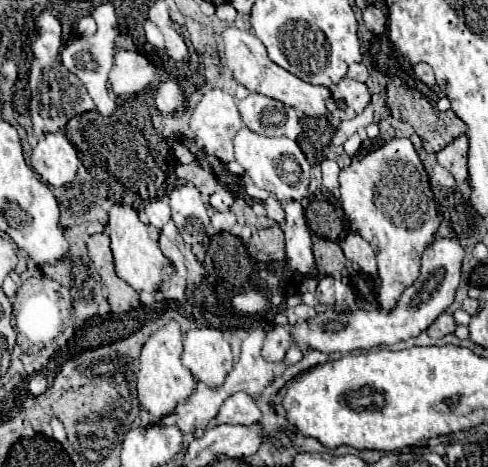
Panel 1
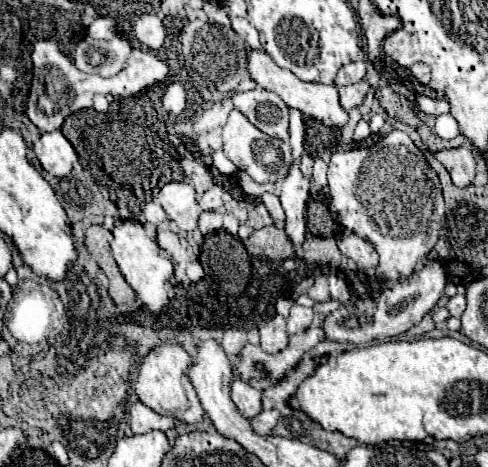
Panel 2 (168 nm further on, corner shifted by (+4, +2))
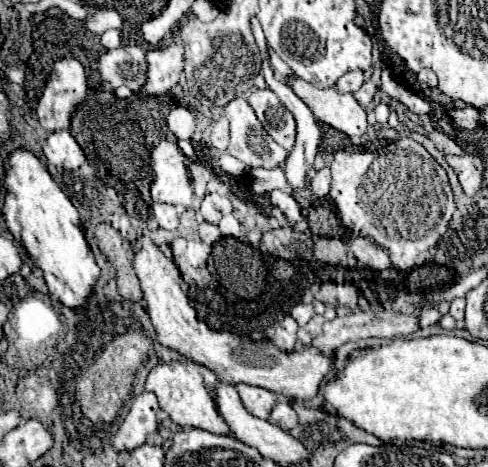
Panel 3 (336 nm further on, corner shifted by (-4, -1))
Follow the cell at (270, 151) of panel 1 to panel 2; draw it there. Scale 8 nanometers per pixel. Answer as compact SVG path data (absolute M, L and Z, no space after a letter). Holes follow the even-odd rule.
M232 110L230 118L224 126L222 138L224 138L224 154L240 170L248 172L254 182L278 184L288 176L288 166L292 166L292 146L288 146L288 142L282 142L278 138L272 138L272 136L260 132L254 124L248 122L248 118L242 112Z

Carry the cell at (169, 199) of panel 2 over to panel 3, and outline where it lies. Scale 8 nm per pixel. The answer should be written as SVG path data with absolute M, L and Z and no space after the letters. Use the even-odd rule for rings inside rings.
M160 141L150 151L152 161L152 185L150 193L154 201L170 203L182 209L192 207L192 185L184 163L184 153L172 141Z

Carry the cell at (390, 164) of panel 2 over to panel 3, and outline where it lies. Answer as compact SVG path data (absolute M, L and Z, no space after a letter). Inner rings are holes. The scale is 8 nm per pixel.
M402 137L376 153L338 151L334 155L330 169L332 169L330 197L338 207L342 223L354 233L360 233L368 241L382 247L388 253L394 269L406 273L434 257L436 245L446 233L448 223L452 219L454 201L446 171L420 143L416 143L410 137Z

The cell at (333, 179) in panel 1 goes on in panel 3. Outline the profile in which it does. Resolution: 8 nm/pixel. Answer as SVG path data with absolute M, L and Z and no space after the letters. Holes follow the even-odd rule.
M324 167L320 171L316 171L310 179L308 179L308 189L316 195L316 197L324 197L330 191L330 169Z

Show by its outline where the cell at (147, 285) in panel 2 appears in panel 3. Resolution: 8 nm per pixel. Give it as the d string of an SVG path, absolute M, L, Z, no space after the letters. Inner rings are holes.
M140 237L140 245L142 247L134 257L134 271L142 283L146 309L156 329L158 341L164 347L170 347L180 355L188 357L190 361L208 367L218 375L222 383L228 385L256 385L280 393L292 401L306 401L316 397L322 379L334 367L332 357L322 355L314 345L304 345L300 349L294 349L292 353L284 353L268 339L254 341L250 337L240 337L228 331L212 331L204 321L196 317L196 311L188 301L174 261L168 259L160 251L160 247L152 243L148 237Z

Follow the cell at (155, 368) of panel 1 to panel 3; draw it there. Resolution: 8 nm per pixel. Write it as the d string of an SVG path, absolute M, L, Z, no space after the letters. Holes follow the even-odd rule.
M174 361L174 363L164 363L156 365L146 381L146 389L156 393L160 407L170 415L170 419L180 425L180 427L198 427L210 433L220 433L220 435L232 435L230 427L226 421L220 417L212 389L216 387L218 377L212 373L208 367L190 363L190 361Z

